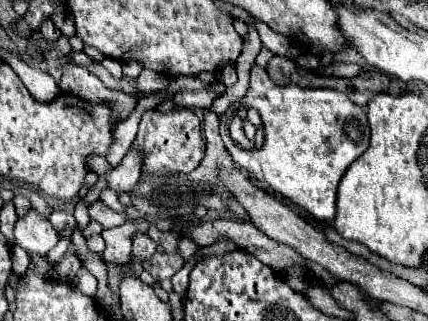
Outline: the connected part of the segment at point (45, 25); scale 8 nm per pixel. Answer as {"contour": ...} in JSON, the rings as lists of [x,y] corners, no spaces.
{"contour":[[[44,19],[44,21],[42,21],[42,25],[40,25],[40,33],[42,33],[42,37],[46,39],[46,43],[56,43],[58,37],[60,37],[60,31],[52,25],[50,19]]]}

